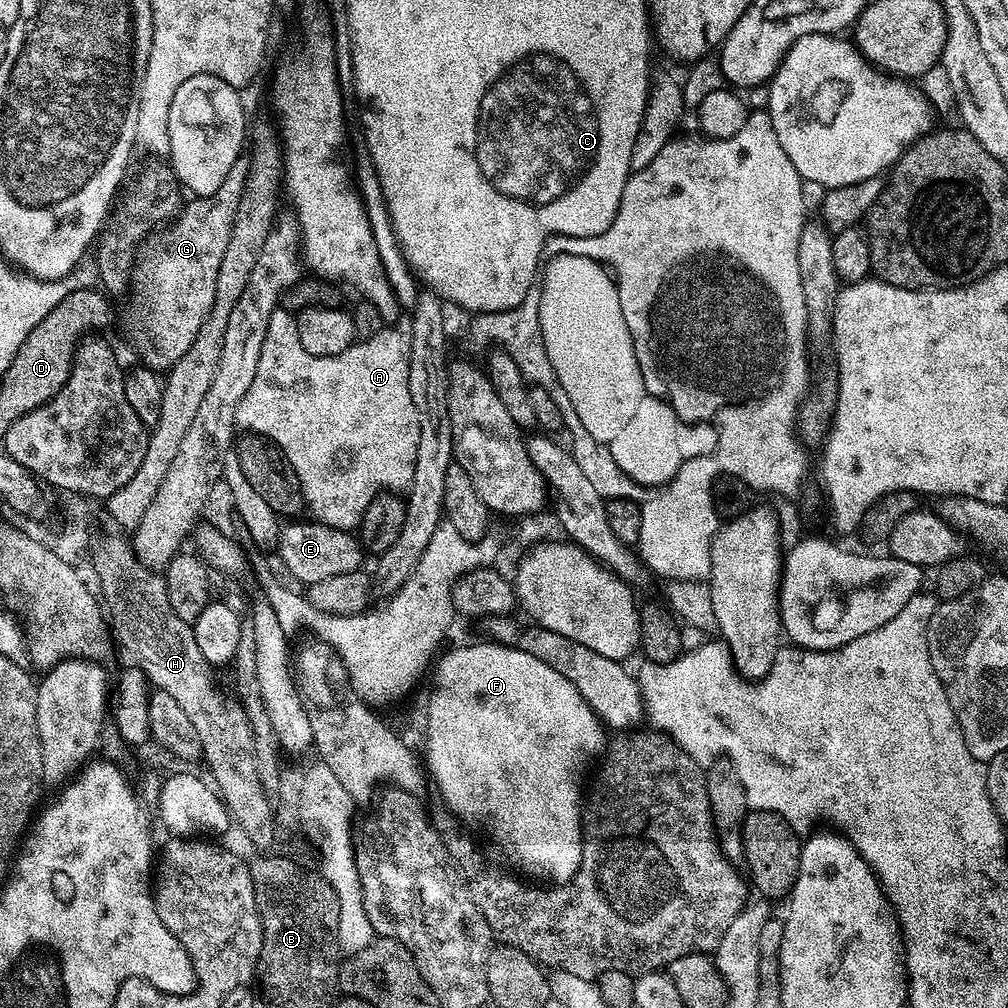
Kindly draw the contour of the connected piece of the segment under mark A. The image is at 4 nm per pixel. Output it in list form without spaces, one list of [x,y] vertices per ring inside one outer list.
[[[278,310],[270,318],[258,370],[238,406],[236,424],[280,447],[296,472],[307,511],[312,511],[321,524],[345,530],[359,525],[373,491],[372,475],[392,476],[403,468],[405,471],[414,459],[420,427],[414,398],[410,396],[412,337],[401,328],[386,326],[374,338],[360,340],[337,356],[315,356],[302,346],[293,313]]]

